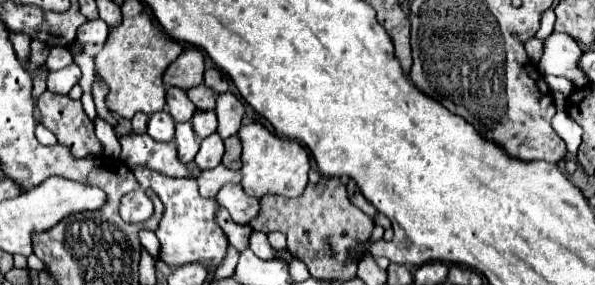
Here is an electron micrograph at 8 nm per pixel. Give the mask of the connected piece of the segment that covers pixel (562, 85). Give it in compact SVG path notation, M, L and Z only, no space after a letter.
M547 76L545 77L545 81L552 92L561 92L566 98L574 90L574 85L563 77Z

